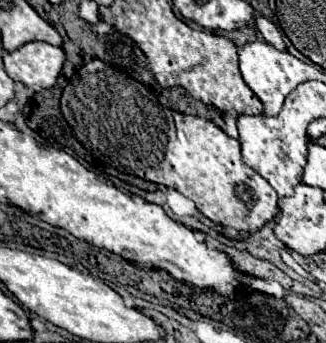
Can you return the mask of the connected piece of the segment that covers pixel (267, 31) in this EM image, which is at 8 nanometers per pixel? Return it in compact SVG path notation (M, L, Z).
M259 16L255 22L257 22L257 28L259 28L261 36L265 38L265 42L269 42L271 46L275 46L277 50L287 50L287 48L285 48L285 42L283 42L283 38L281 38L281 34L279 34L279 30L277 30L277 26L275 26L271 20Z

